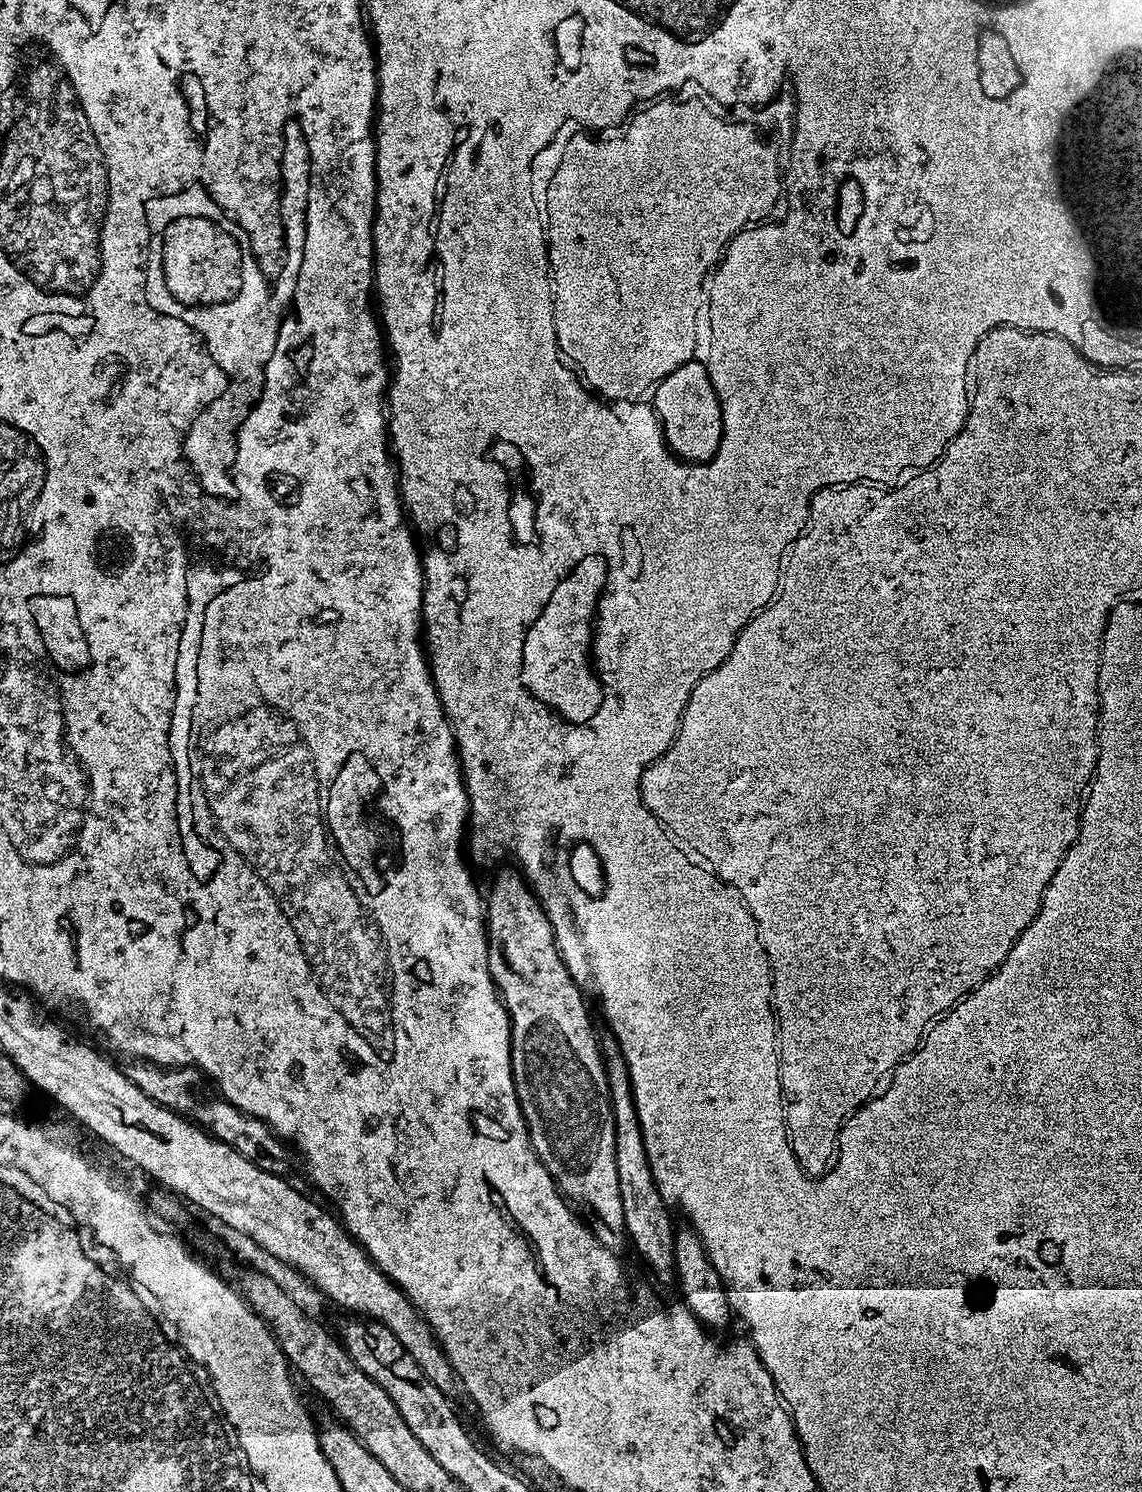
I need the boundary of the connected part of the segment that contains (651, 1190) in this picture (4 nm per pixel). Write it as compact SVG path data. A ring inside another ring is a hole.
M608 1034L599 1041L604 1061L604 1073L608 1079L608 1095L611 1098L615 1122L615 1161L618 1171L618 1188L622 1195L623 1220L626 1236L632 1240L633 1251L646 1260L662 1284L675 1277L673 1238L675 1225L668 1212L669 1205L664 1201L653 1180L649 1158L642 1138L638 1110L634 1106L632 1083L628 1064L620 1054L615 1035Z

